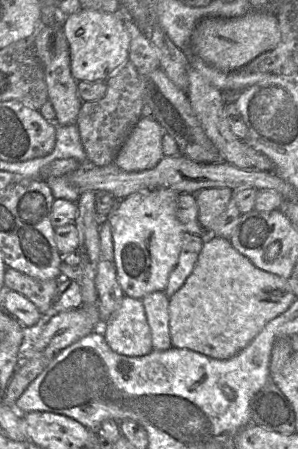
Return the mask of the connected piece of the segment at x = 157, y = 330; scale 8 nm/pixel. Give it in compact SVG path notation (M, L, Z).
M164 291L147 294L141 299L151 331L154 350L172 347L169 328L169 298Z

